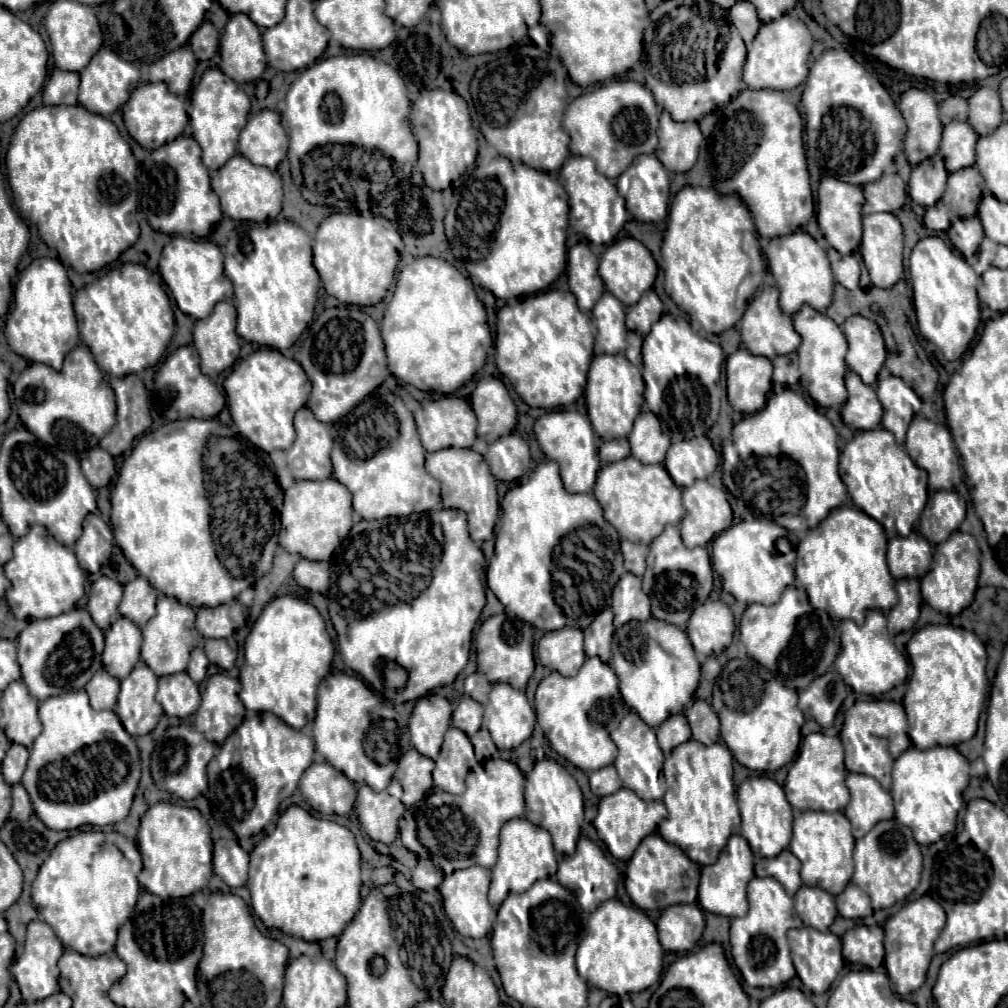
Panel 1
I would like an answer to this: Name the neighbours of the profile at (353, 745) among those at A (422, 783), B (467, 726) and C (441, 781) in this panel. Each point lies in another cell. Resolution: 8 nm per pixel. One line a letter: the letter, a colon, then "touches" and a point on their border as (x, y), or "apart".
A: touches (395, 770)
B: apart
C: apart

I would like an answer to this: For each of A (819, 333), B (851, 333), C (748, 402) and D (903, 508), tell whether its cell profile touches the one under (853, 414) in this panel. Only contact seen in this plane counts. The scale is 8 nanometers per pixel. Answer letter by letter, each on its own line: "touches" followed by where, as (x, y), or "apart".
A: touches (845, 389)
B: touches (861, 378)
C: apart
D: touches (868, 429)

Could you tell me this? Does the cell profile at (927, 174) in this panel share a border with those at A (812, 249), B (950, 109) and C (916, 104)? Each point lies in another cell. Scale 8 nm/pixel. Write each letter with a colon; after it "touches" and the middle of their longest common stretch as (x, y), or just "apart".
A: apart
B: apart
C: touches (924, 159)

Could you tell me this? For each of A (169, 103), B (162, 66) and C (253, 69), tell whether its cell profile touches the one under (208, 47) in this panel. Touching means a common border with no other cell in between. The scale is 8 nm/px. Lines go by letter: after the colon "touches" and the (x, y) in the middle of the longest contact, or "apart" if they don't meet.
A: apart
B: touches (192, 52)
C: touches (218, 43)

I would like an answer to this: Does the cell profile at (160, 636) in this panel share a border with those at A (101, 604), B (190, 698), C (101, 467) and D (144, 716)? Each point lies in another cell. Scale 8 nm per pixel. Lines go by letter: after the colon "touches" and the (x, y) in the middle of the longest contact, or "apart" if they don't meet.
A: apart
B: touches (172, 673)
C: apart
D: touches (150, 668)

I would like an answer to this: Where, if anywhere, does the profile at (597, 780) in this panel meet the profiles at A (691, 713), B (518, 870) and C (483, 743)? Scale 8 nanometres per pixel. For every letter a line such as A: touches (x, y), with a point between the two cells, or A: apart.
A: apart
B: apart
C: apart

